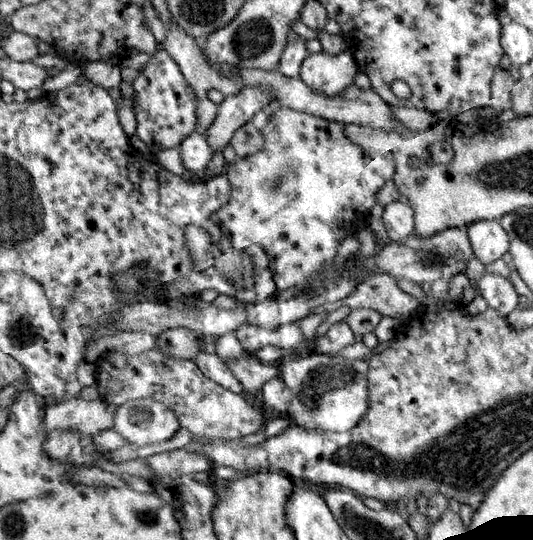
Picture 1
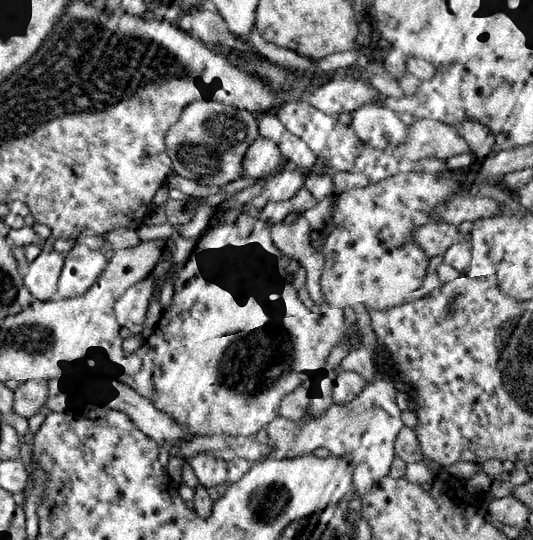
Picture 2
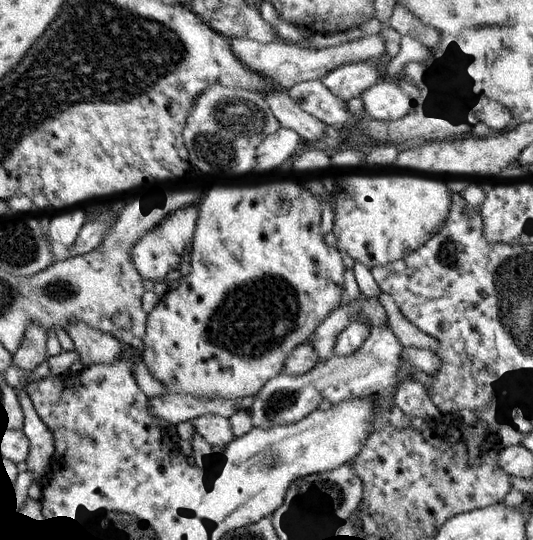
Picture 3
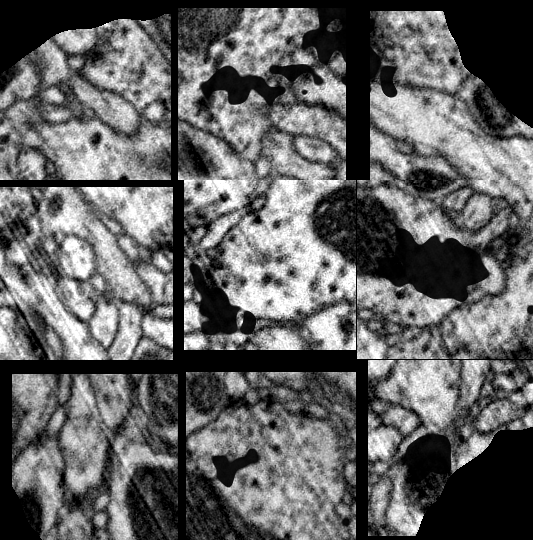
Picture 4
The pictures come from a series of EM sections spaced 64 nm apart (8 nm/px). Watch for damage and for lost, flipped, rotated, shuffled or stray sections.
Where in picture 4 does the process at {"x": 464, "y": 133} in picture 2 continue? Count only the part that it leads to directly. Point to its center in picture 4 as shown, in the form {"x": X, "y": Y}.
{"x": 31, "y": 164}

